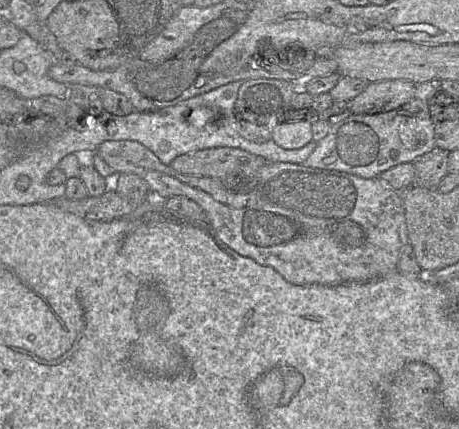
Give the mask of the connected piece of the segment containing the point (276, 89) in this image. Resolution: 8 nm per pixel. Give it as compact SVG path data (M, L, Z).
M246 80L238 89L235 112L241 120L272 130L283 123L297 87L299 85L285 80Z

